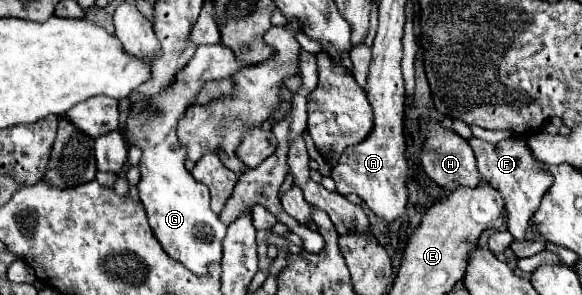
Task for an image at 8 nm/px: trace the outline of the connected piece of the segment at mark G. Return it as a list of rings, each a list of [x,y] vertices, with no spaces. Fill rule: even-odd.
[[[221,43],[197,47],[191,61],[175,75],[173,85],[169,85],[167,91],[161,91],[149,99],[141,97],[141,101],[131,105],[123,129],[129,145],[137,145],[143,151],[139,161],[141,181],[137,189],[141,205],[149,217],[149,227],[165,253],[171,259],[183,263],[195,275],[205,275],[209,263],[221,261],[221,241],[227,227],[209,207],[207,185],[195,181],[193,175],[185,169],[187,151],[177,139],[177,123],[185,115],[187,107],[195,103],[195,97],[207,81],[231,77],[233,71],[243,67],[247,65],[237,61],[233,51]]]

